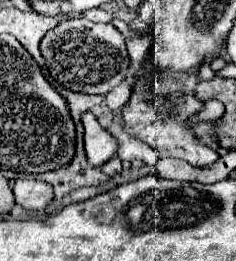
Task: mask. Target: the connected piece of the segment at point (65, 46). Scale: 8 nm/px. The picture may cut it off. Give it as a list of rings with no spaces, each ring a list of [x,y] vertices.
[[[86,17],[62,21],[54,31],[46,33],[40,47],[50,75],[64,87],[80,93],[106,95],[126,79],[130,57],[122,33],[112,23],[92,23]]]

